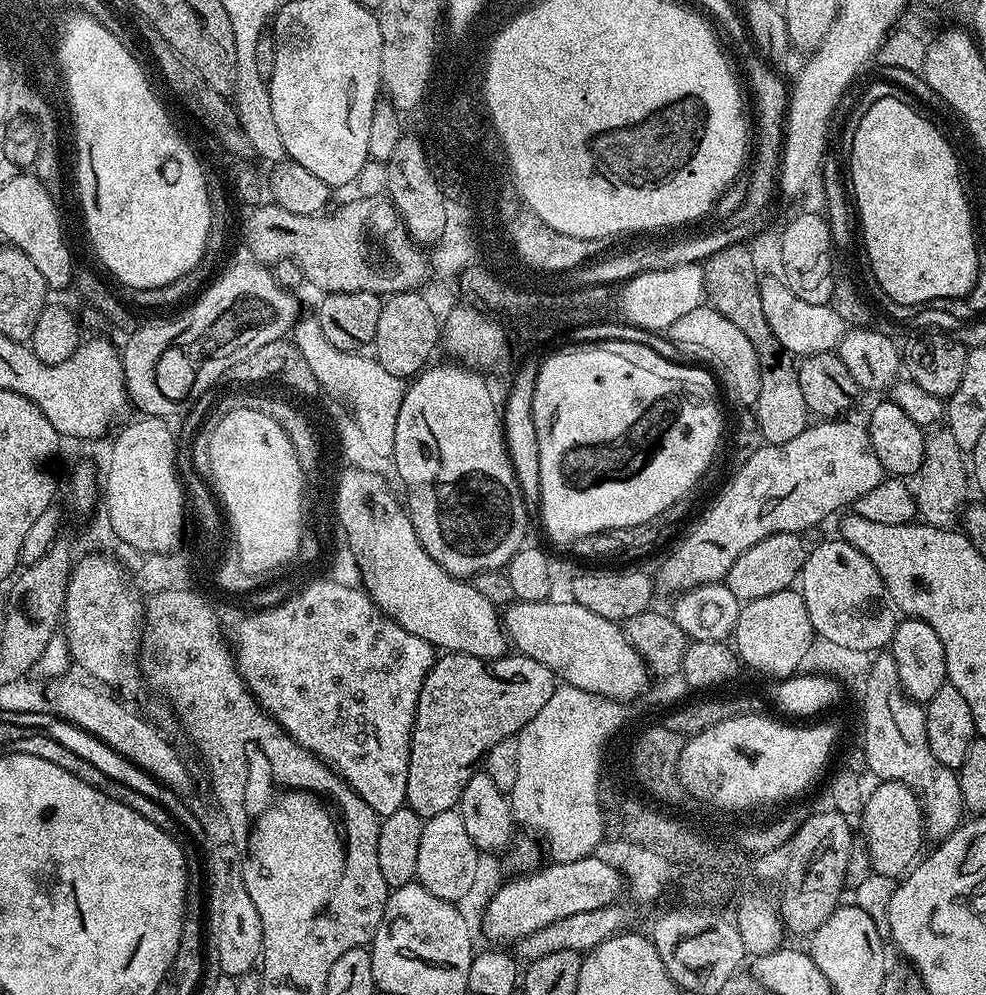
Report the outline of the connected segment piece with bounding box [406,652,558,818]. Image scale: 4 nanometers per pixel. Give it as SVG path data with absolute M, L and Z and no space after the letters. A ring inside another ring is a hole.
M457 652L437 655L432 669L426 674L426 682L422 682L422 694L418 694L414 714L410 774L406 774L407 807L413 808L421 818L453 811L460 803L462 790L466 790L466 782L470 782L478 765L488 755L490 746L521 732L526 722L546 706L557 686L558 678L549 668L523 654L509 654L497 660L483 660Z

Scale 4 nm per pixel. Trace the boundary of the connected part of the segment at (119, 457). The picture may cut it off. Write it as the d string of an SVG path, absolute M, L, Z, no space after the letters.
M149 417L143 428L128 428L120 433L110 450L110 460L106 472L106 482L102 484L102 500L104 509L112 527L120 540L128 542L140 553L164 552L171 553L172 540L183 543L184 514L187 515L185 490L177 471L176 455L178 446L175 433L171 432L163 417Z

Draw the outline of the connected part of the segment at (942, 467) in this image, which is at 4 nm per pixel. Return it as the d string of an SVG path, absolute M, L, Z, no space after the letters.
M936 426L925 435L924 461L918 473L920 488L915 489L916 510L919 519L935 528L951 525L961 511L960 499L970 488L970 472L966 467L966 453L954 442L954 434L950 434L947 426Z

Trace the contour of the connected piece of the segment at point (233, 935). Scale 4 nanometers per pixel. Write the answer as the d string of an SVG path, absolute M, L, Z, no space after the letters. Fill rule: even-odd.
M235 843L216 844L206 852L208 872L206 871L206 940L216 951L216 960L220 963L219 971L225 976L239 978L253 971L261 963L264 947L262 946L262 918L258 918L258 909L246 890L242 874L242 852Z

